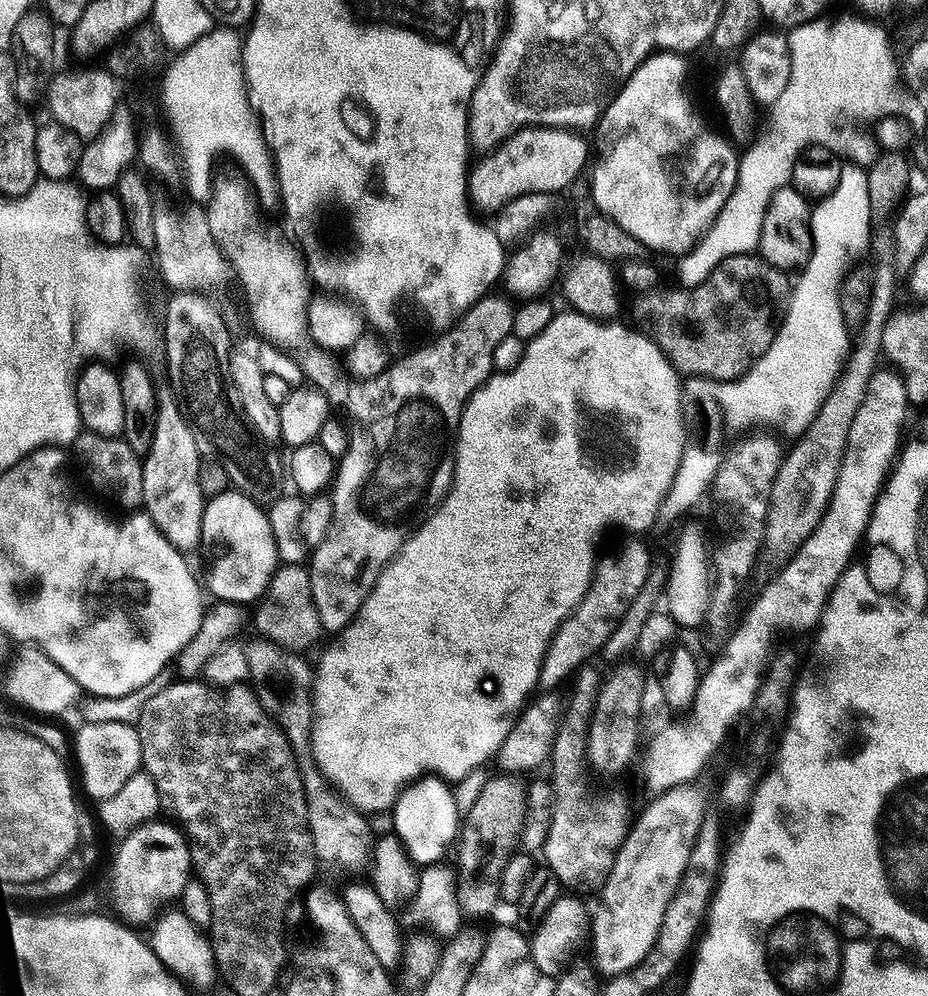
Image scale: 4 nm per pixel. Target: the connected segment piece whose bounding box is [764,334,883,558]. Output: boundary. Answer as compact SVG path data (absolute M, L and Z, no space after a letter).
M878 334L867 341L862 341L858 335L855 337L840 379L820 408L815 422L793 443L795 445L789 454L787 451L781 459L764 520L764 548L770 555L791 557L823 518L848 445L849 426L862 404L869 378L877 369L876 362L882 351L883 344Z

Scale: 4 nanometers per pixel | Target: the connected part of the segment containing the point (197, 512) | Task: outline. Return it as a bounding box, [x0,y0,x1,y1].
[142,404,206,554]

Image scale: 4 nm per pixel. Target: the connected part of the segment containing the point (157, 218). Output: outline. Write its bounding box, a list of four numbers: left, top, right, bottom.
[152,188,233,292]

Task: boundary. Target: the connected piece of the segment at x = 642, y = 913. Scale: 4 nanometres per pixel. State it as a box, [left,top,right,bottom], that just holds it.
[590,783,709,978]

